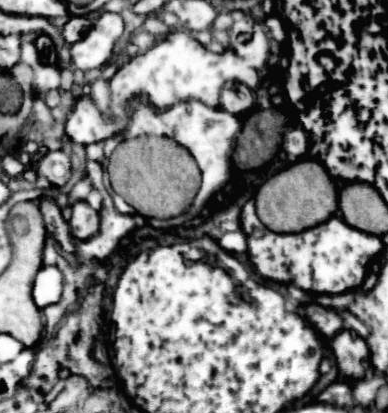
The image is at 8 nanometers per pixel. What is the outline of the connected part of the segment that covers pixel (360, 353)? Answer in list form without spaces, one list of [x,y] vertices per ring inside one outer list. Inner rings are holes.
[[[342,329],[330,339],[330,347],[334,351],[340,373],[350,379],[362,379],[370,365],[370,349],[366,341],[356,333]]]

